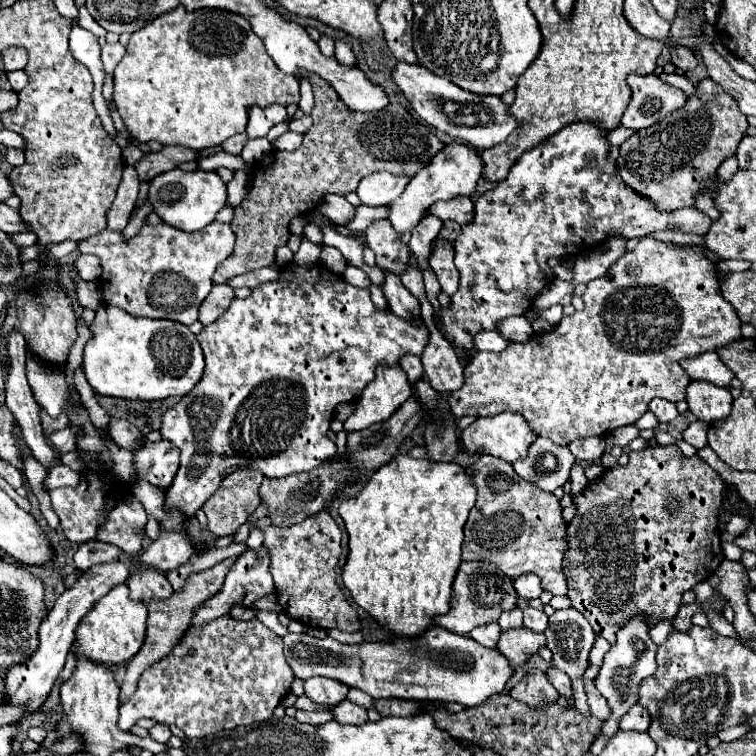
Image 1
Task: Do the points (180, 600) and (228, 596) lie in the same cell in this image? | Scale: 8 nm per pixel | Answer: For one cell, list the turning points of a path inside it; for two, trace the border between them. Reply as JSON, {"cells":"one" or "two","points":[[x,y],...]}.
{"cells":"two","points":[[190,626],[197,609],[200,609],[221,591],[225,577],[237,558]]}

